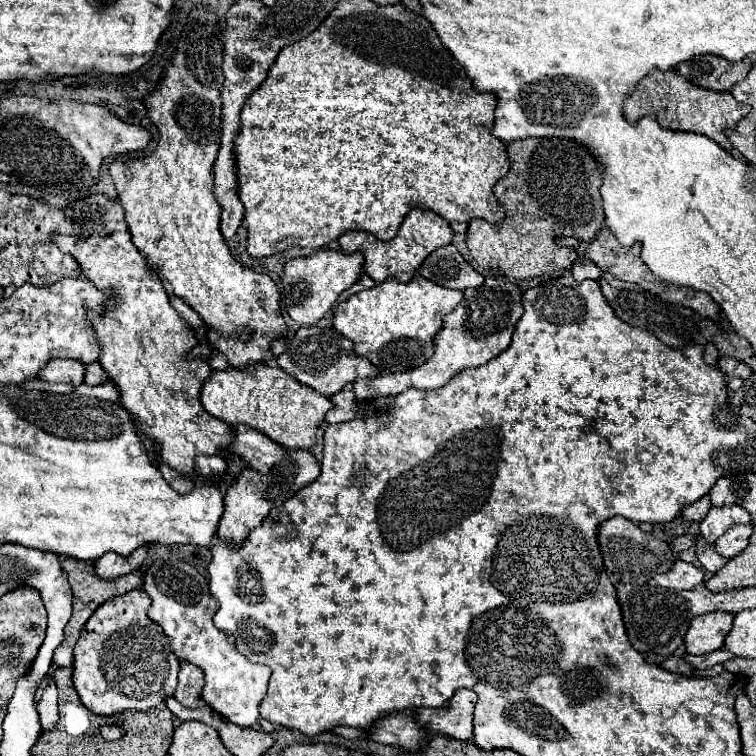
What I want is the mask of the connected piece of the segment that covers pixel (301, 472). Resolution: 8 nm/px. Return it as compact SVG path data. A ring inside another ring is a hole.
M290 449L288 457L272 469L272 473L258 473L256 469L244 469L232 487L226 489L224 497L224 515L220 519L218 535L222 541L242 543L246 535L262 523L262 519L270 513L270 509L280 507L284 501L288 501L294 493L298 493L304 485L312 483L320 475L320 463L316 461L312 451L306 449Z

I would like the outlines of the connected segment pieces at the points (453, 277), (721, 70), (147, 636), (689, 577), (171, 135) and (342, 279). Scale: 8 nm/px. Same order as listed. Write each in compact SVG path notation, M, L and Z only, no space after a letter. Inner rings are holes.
M446 245L430 253L420 265L418 275L442 287L460 289L460 291L468 287L480 287L484 283L484 277L466 263L466 259L460 255L460 251L454 245Z
M702 55L702 57L694 57L686 63L680 63L676 67L676 73L682 75L684 79L692 81L692 85L698 85L702 89L730 91L738 81L742 81L748 75L750 69L752 69L750 59L732 63L722 57Z
M132 589L132 591L124 593L124 595L118 595L118 597L108 599L104 605L100 605L100 609L96 609L96 613L94 613L94 615L88 619L88 623L82 627L82 635L80 635L80 639L78 639L76 647L74 647L76 665L74 665L74 677L72 677L72 679L74 679L74 687L76 687L78 695L80 695L80 701L82 701L82 703L86 705L86 709L90 709L92 713L96 713L96 715L114 715L114 713L120 713L120 711L128 711L128 709L148 711L148 709L164 703L166 697L170 697L170 695L174 693L176 683L178 683L178 681L176 681L176 675L178 675L180 663L176 661L176 655L172 653L170 641L168 641L168 637L164 635L164 631L162 631L154 621L148 621L148 615L146 615L148 607L150 607L150 597L144 593L144 589Z
M676 561L668 573L652 577L654 585L668 589L692 589L702 581L704 581L704 573L698 567L684 561Z
M188 33L186 37L182 37L180 43L182 45L178 45L178 51L166 67L156 91L150 93L144 101L148 119L162 133L156 149L150 151L146 157L120 159L108 169L116 183L118 199L126 211L126 223L132 233L132 243L138 247L140 253L144 253L148 261L160 267L160 275L168 279L172 291L188 305L192 305L192 309L210 327L210 343L228 357L230 365L246 369L252 363L266 363L284 353L290 345L292 331L284 323L280 309L280 291L276 283L268 275L244 269L240 263L236 263L220 233L220 205L212 195L212 165L220 147L220 87L224 81L220 67L220 33ZM240 329L252 329L252 337L248 343L238 341Z
M322 249L310 257L298 257L288 261L284 267L284 277L280 281L282 301L286 305L288 315L300 325L316 325L332 309L338 295L358 281L362 263L364 263L362 253L356 251L344 255L342 251L334 249Z

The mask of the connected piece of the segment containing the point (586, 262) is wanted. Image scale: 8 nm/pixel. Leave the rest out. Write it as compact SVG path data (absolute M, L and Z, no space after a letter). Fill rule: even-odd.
M578 257L576 263L574 263L574 267L570 271L572 271L572 275L574 275L574 279L578 283L582 283L586 279L596 279L598 281L600 275L602 275L602 271L590 259L586 259L586 257Z

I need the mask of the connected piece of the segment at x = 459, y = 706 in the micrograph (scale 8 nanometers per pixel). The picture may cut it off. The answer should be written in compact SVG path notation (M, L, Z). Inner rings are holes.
M458 689L448 709L414 709L412 715L422 729L446 735L458 741L472 739L472 713L476 705L476 693Z

